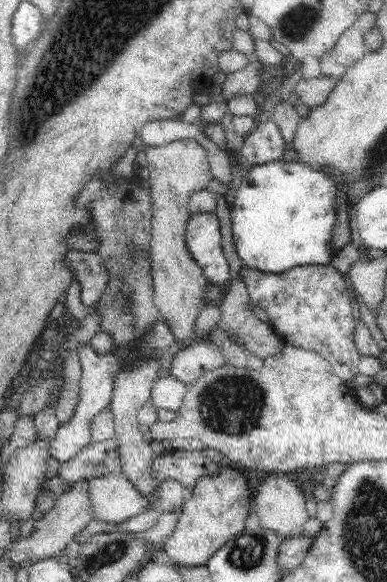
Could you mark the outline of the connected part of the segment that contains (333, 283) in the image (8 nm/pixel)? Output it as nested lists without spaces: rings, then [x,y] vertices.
[[[306,265],[282,274],[262,274],[257,270],[240,272],[250,300],[271,323],[276,334],[290,346],[312,350],[325,358],[346,385],[358,384],[360,355],[355,345],[355,321],[352,318],[353,293],[348,279],[330,265]]]

